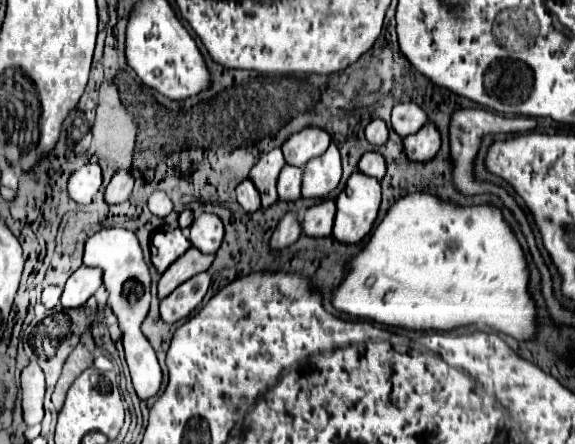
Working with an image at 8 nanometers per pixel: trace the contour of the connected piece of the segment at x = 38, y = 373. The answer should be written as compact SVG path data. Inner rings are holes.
M36 364L26 366L20 376L20 386L22 386L24 422L26 422L26 426L36 426L44 418L44 408L42 408L44 372Z

